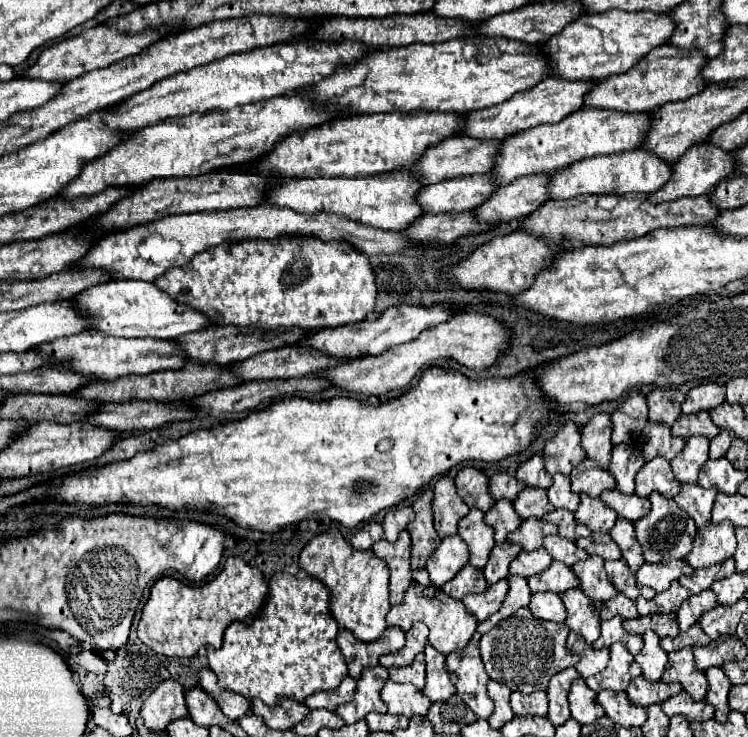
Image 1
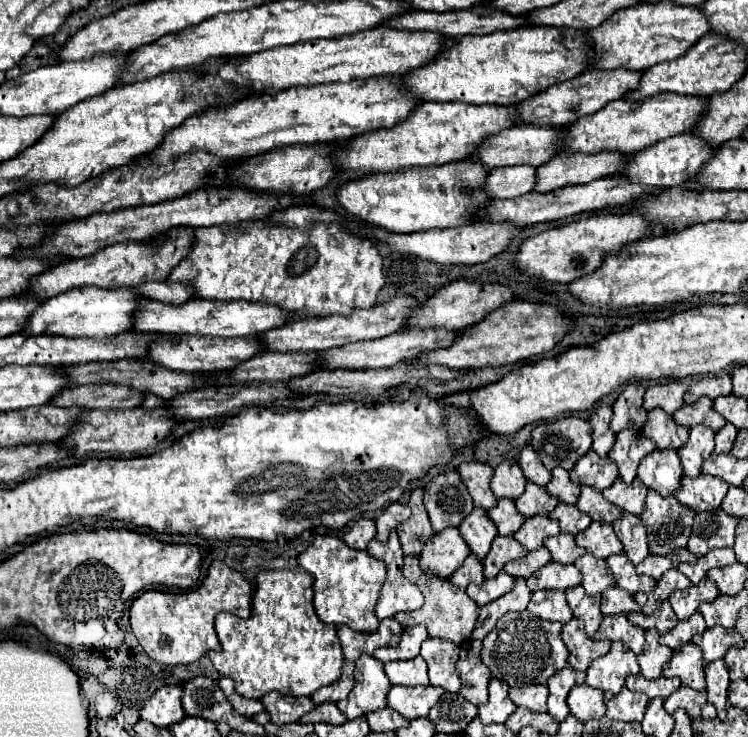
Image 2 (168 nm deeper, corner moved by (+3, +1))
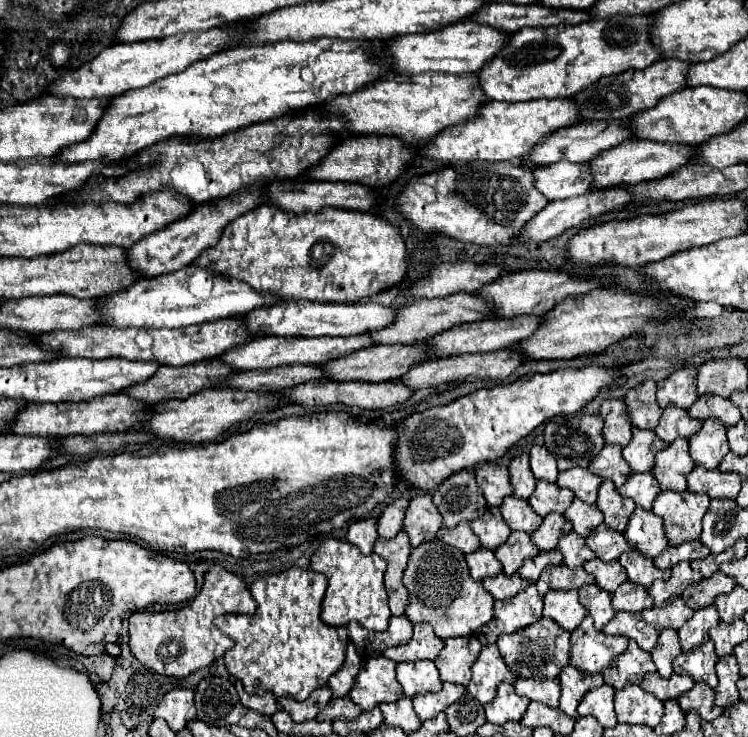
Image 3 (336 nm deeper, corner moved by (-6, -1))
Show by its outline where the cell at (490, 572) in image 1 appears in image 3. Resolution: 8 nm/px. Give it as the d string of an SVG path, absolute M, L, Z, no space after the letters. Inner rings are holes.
M511 532L507 542L495 550L495 556L503 564L505 574L517 572L523 560L533 558L537 554L539 554L539 548L531 542L531 536L527 532Z

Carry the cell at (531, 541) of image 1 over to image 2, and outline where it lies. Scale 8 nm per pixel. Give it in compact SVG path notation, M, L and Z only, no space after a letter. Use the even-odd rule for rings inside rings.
M540 514L540 516L532 516L528 518L520 530L514 534L514 538L526 548L526 550L536 550L542 546L542 540L546 536L554 536L558 534L560 528L558 528L558 522Z

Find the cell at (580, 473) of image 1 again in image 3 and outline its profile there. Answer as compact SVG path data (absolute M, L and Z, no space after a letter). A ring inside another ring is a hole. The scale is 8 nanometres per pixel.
M605 446L595 458L593 462L589 464L589 470L601 478L607 478L607 480L613 480L615 486L621 486L629 474L631 474L631 468L629 464L623 460L621 456L621 446Z

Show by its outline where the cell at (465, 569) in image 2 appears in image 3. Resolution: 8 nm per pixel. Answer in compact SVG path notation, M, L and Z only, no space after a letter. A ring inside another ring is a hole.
M479 548L477 552L471 552L467 556L467 564L469 564L469 570L475 580L483 580L485 576L495 576L503 570L501 562L495 558L493 550L487 550L487 548Z

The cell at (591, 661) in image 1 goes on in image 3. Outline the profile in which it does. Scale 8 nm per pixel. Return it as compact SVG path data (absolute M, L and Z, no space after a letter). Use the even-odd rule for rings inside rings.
M585 616L583 622L571 632L571 664L577 666L583 658L589 664L609 666L613 656L619 656L627 648L625 636L609 636L593 626L593 618Z

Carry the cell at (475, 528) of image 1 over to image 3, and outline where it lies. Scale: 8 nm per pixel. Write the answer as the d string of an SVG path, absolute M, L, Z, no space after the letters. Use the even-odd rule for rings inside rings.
M487 508L485 516L471 522L471 528L479 536L481 546L491 548L491 550L499 548L511 534L511 530L507 528L499 508Z

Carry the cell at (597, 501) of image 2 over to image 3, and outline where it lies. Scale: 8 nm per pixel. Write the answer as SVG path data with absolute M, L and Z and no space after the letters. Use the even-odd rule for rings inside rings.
M603 480L601 488L599 488L597 506L605 514L607 528L617 530L617 532L625 530L625 526L629 522L629 516L635 510L635 502L621 496L611 480Z

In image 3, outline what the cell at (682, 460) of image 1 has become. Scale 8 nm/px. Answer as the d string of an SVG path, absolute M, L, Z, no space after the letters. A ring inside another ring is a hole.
M709 418L703 422L701 430L691 436L689 440L689 452L695 464L703 468L717 468L723 456L729 452L727 436L725 436L725 426L717 418Z

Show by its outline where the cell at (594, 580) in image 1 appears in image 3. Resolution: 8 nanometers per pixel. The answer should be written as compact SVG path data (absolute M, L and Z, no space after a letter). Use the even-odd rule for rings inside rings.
M599 558L589 560L583 564L583 568L595 576L595 582L599 588L605 588L607 592L615 592L625 580L627 580L627 572L625 568L613 560L613 562L601 562Z

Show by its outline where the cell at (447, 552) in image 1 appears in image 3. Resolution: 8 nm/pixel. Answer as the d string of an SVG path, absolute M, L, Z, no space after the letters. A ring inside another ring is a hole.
M461 522L457 524L455 528L441 528L437 532L437 538L443 542L443 544L449 544L449 546L457 546L463 554L469 554L469 552L475 552L481 544L479 544L479 538L473 534L469 522Z

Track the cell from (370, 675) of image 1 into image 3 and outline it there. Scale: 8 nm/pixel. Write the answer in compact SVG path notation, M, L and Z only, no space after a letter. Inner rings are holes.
M383 654L371 656L357 674L353 690L349 692L351 700L363 710L369 710L381 702L397 702L403 698L401 684L395 678L395 666L397 662Z

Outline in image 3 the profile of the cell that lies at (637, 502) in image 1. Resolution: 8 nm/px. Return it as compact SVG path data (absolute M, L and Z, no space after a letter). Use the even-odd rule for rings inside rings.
M643 472L643 474L631 474L627 478L627 482L619 488L623 496L633 498L637 506L651 510L651 504L655 500L655 496L661 492L659 482L655 480L655 476L651 472Z

